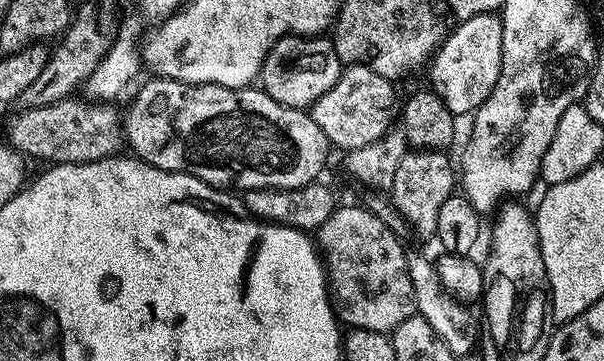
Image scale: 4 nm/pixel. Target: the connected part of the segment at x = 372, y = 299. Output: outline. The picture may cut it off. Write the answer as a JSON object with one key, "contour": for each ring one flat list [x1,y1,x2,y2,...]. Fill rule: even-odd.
{"contour":[[339,204,324,219,324,223,316,230,316,245,324,262,330,300,334,312,343,326,350,329,367,329,377,333,393,334,404,319,415,316,412,280,409,279,409,263,407,250,402,250,403,238,392,235,372,211,368,211,365,204,342,205]]}

